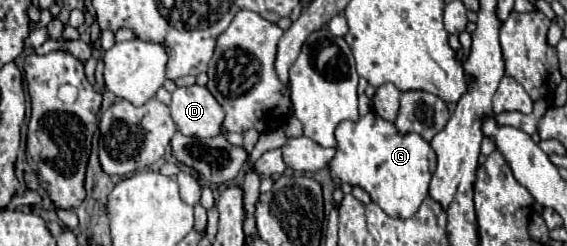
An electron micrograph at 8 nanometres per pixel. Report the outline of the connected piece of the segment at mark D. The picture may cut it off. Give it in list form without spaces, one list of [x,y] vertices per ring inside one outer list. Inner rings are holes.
[[[178,87],[172,93],[170,111],[182,135],[206,139],[222,133],[224,109],[216,105],[216,99],[206,87]]]

